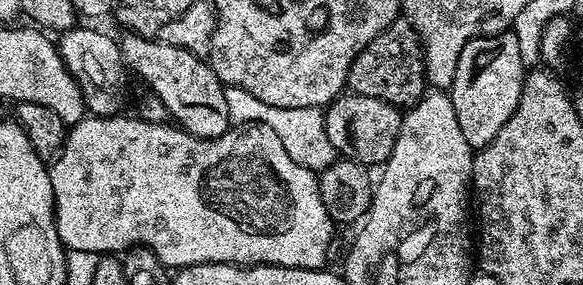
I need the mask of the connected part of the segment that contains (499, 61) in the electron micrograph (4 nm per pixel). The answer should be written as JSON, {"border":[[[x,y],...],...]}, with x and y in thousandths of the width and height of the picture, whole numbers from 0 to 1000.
{"border":[[[878,105],[861,109],[851,123],[827,119],[810,137],[794,172],[794,186],[787,186],[787,214],[780,228],[780,270],[767,326],[780,368],[780,411],[787,425],[787,453],[794,453],[794,481],[801,481],[801,509],[823,523],[849,495],[856,453],[870,439],[877,396],[883,396],[890,368],[902,260],[901,221],[890,200],[890,144],[880,126]]]}

